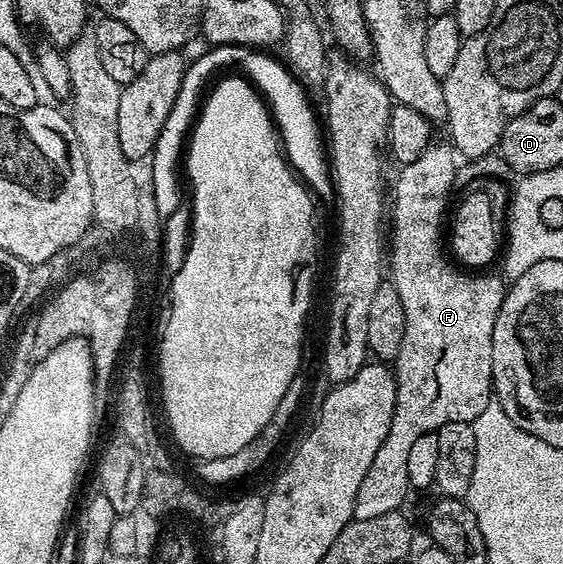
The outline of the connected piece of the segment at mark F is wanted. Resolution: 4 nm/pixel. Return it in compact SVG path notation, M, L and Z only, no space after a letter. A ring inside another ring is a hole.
M432 142L416 160L398 169L399 177L395 180L395 205L389 208L389 280L397 286L401 306L405 306L405 338L401 338L401 350L393 361L397 402L391 429L385 442L381 442L381 450L377 450L373 458L373 466L369 466L369 474L365 474L365 482L361 482L361 490L357 490L353 506L353 517L357 520L400 511L404 507L403 499L409 493L409 470L405 470L409 446L413 446L421 434L438 432L445 422L474 422L477 414L481 414L493 399L493 326L501 310L504 277L499 274L468 274L463 270L454 272L447 265L448 257L443 257L435 245L435 220L431 217L435 160L451 160L456 156L450 143Z

